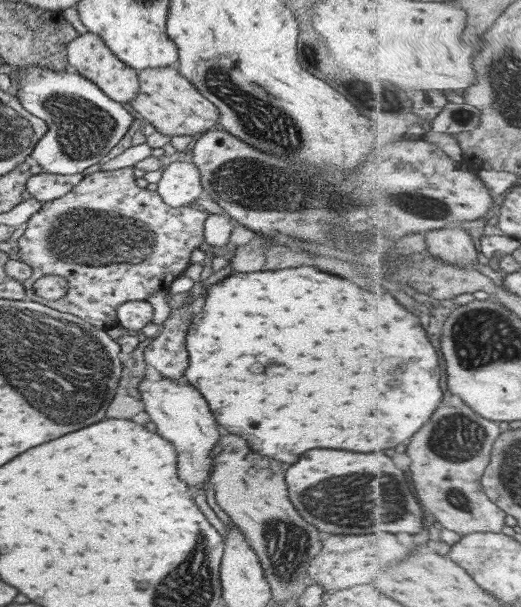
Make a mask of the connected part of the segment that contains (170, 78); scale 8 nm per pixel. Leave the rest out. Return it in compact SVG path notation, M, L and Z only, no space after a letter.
M175 66L136 71L138 91L128 103L144 121L154 126L161 134L167 136L192 136L197 132L211 130L218 122L218 110L195 87L179 74Z

